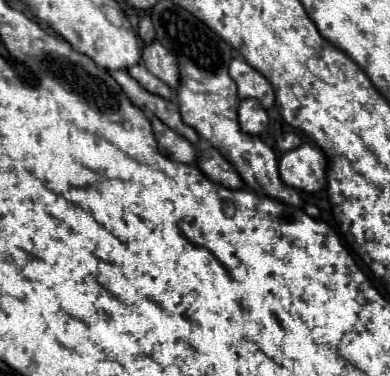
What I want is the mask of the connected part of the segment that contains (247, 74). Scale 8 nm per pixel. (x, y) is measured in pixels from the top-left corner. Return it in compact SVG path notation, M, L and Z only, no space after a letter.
M235 58L229 64L229 74L237 84L239 98L257 98L265 108L273 106L275 102L273 86L261 72L251 68L243 58Z

